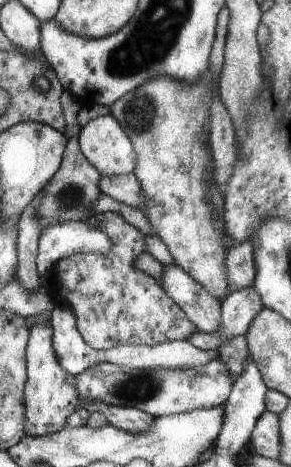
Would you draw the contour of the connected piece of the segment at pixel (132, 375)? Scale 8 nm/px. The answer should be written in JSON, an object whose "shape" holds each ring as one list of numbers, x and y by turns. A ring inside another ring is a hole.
{"shape":[[216,357,193,368,149,368,131,369,118,364,101,363,78,374,80,401,100,400,115,406,135,407,151,416,169,416,199,408,211,408,224,404,234,386,234,377,227,372,227,364]]}

